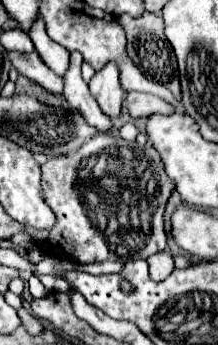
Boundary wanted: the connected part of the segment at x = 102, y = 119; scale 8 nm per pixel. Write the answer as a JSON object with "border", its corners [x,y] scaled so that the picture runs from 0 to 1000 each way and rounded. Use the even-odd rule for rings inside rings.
{"border":[[[326,154],[317,206],[298,212],[298,270],[289,281],[317,293],[317,304],[362,322],[408,362],[427,362],[454,386],[518,386],[509,345],[454,316],[445,293],[417,281],[399,241],[372,229],[372,154]]]}

